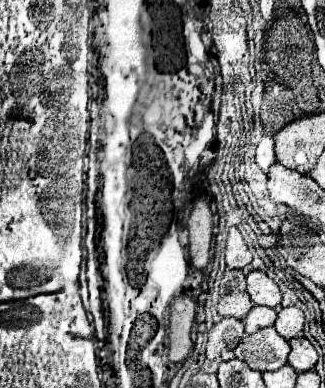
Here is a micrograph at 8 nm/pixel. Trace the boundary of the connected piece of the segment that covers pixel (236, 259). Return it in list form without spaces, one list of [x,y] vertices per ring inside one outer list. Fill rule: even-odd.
[[[237,227],[229,229],[227,247],[225,247],[225,261],[227,261],[229,269],[241,269],[251,263],[251,251],[249,251],[247,243],[243,241]]]

